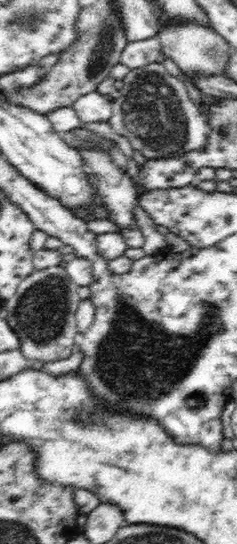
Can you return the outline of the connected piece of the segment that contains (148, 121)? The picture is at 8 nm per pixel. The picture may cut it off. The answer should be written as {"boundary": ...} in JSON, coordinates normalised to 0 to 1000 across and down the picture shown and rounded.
{"boundary":[[[646,114],[570,129],[544,129],[519,143],[519,160],[502,165],[506,176],[473,186],[473,210],[456,222],[473,241],[502,250],[527,250],[565,276],[586,276],[612,290],[662,294],[662,290],[738,290],[772,287],[781,279],[844,276],[873,265],[873,250],[895,241],[882,222],[857,215],[840,199],[814,189],[789,169],[789,158],[772,149],[726,140],[696,129],[688,116]]]}

